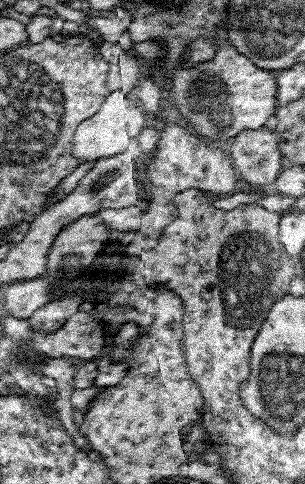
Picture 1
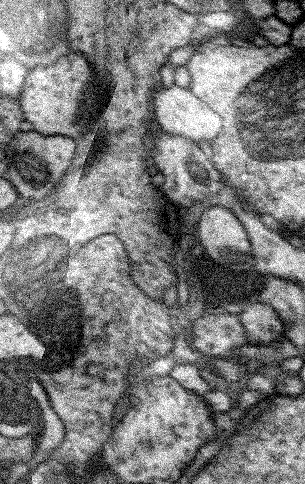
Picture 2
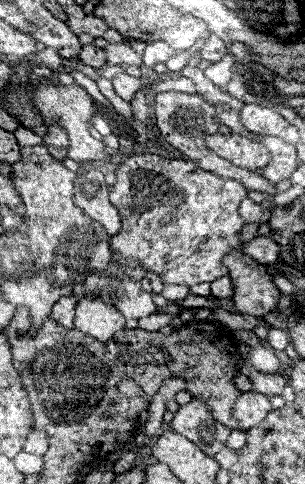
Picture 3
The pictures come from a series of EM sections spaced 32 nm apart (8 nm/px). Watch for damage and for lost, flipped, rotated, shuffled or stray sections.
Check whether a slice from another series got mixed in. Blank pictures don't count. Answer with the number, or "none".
3

